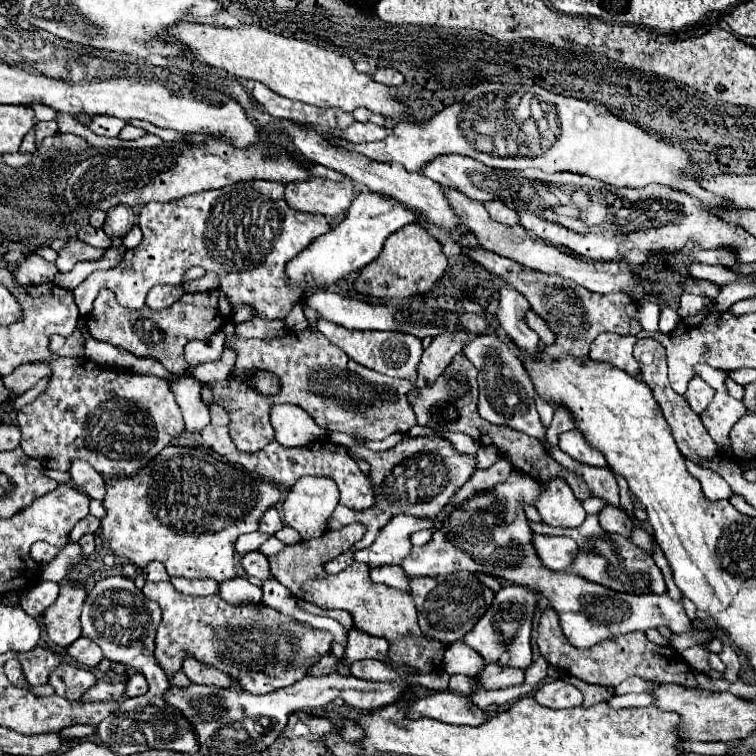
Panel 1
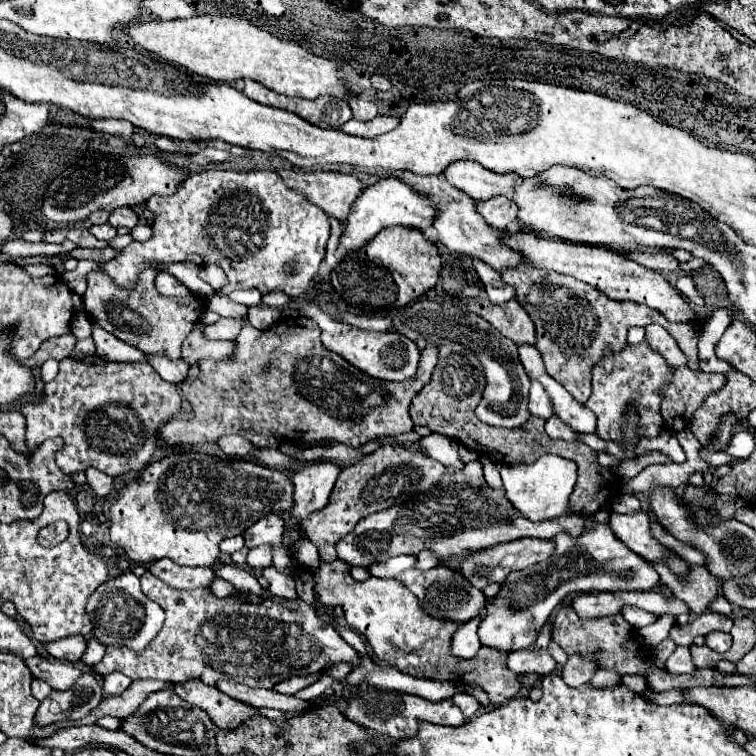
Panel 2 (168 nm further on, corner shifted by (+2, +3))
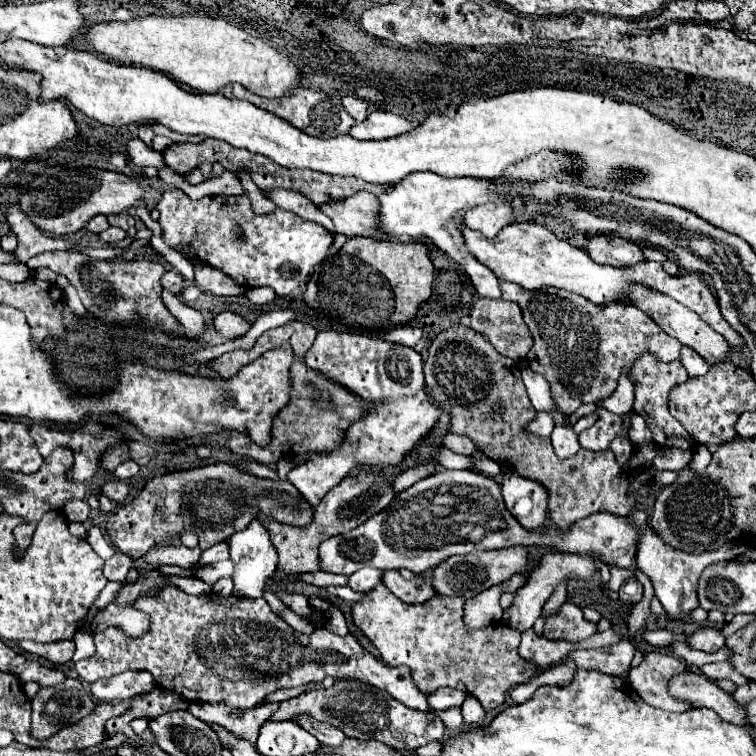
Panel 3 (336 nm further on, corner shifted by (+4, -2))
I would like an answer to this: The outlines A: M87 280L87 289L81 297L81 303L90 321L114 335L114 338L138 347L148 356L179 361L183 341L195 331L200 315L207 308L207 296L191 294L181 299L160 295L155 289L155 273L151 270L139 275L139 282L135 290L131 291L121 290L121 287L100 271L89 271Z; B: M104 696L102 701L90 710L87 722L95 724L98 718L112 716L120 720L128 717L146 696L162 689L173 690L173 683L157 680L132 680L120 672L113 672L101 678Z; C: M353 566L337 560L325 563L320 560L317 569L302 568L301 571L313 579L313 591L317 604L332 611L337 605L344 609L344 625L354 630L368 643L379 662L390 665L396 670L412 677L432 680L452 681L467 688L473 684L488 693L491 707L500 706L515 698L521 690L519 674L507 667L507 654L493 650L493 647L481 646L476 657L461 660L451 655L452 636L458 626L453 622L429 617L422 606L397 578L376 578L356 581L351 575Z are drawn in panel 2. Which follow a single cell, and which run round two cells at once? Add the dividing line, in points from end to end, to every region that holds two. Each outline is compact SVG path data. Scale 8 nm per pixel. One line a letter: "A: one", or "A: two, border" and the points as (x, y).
A: one
B: two, border (133, 680), (121, 693), (117, 695), (104, 695)
C: one

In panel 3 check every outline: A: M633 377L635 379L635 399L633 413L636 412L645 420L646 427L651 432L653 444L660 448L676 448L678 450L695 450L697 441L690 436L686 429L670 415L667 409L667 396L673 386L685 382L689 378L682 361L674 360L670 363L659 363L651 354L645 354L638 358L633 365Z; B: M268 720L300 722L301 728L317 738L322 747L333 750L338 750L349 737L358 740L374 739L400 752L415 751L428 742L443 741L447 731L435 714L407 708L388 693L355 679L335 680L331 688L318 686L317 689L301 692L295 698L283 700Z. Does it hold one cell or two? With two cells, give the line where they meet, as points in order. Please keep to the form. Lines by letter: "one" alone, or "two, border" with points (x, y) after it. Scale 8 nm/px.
A: one
B: two, border (300, 721), (299, 719), (304, 714), (307, 717), (330, 723), (337, 727), (346, 737)

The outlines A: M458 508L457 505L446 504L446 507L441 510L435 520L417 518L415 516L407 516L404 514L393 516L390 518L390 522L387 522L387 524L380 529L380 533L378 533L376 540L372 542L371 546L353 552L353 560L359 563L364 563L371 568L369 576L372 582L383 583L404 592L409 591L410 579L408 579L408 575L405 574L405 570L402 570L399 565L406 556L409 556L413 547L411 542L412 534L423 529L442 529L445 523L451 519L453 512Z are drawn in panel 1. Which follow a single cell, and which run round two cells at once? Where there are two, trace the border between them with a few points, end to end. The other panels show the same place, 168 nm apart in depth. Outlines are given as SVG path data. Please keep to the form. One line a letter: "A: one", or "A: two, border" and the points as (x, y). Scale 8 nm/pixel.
A: two, border (398, 565), (385, 564), (371, 568)

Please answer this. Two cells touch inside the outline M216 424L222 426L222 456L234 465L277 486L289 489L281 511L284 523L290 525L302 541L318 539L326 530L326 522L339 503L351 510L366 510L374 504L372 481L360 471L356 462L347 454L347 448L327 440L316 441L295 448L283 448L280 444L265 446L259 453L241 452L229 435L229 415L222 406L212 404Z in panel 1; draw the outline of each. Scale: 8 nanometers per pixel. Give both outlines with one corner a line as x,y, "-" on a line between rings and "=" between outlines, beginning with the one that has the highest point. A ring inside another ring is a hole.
212,404
212,414
216,418
216,424
222,426
222,456
228,458
234,465
243,467
247,472
257,477
265,478
266,481
274,482
277,486
283,486
285,489
292,488
295,482
303,476
325,476
332,478
339,488
340,501
343,506
351,510
366,510
374,504
374,489
372,481
367,475
360,471
356,462
347,454
347,448
340,444
332,444
327,440
316,441
295,448
283,448
280,444
271,444
265,446
259,453
241,452
232,442
229,435
229,415
222,406
=
303,476
289,488
281,511
284,523
290,525
302,541
318,539
326,530
326,522
340,501
339,488
332,478
325,476

